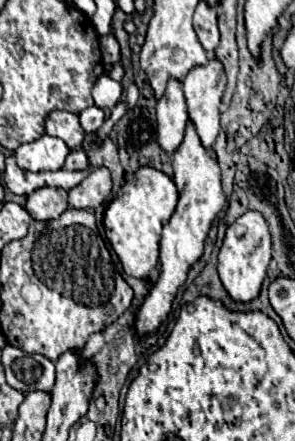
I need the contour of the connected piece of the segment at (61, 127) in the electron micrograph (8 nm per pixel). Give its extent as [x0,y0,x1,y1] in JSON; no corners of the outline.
[45,110,85,150]

